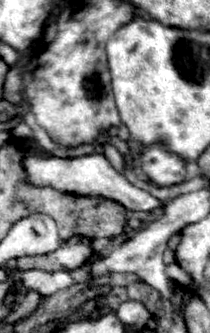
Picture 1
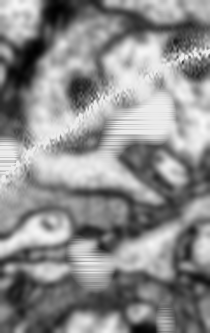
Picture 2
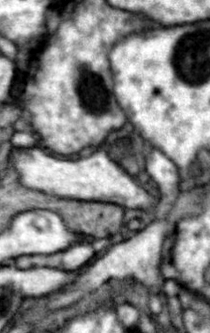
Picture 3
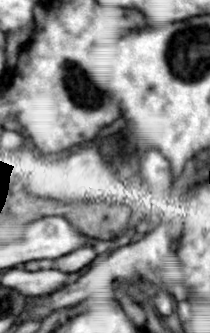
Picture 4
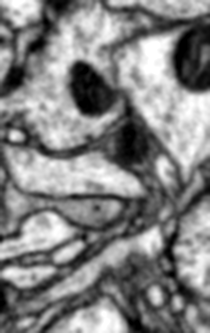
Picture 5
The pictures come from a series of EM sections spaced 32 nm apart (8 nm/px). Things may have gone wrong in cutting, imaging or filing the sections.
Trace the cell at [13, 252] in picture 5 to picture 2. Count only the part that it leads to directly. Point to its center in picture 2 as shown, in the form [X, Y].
[47, 229]

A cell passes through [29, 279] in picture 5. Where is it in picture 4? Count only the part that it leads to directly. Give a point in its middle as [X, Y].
[41, 283]

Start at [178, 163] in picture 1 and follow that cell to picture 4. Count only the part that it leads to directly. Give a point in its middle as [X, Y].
[155, 167]

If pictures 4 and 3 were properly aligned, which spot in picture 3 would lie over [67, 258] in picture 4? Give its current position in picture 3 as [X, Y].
[63, 255]

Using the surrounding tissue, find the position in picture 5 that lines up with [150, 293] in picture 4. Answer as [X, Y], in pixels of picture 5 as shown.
[143, 288]

